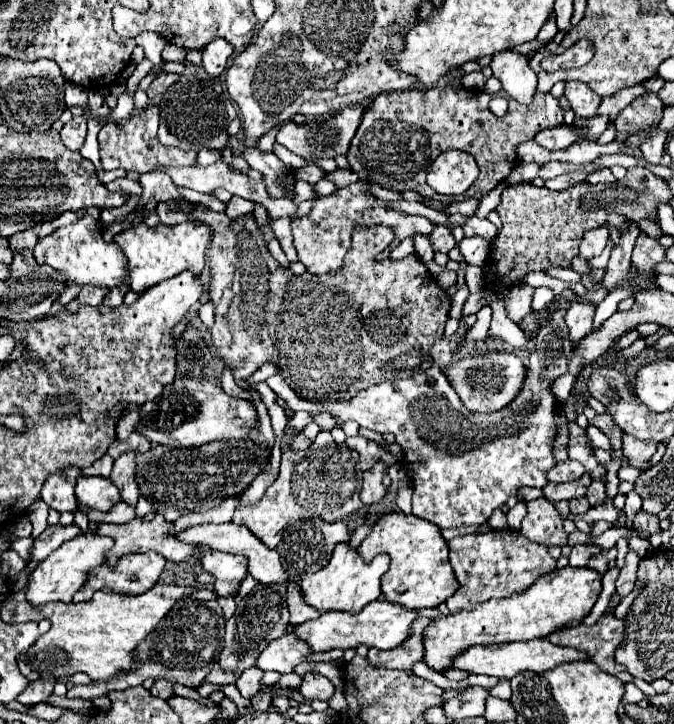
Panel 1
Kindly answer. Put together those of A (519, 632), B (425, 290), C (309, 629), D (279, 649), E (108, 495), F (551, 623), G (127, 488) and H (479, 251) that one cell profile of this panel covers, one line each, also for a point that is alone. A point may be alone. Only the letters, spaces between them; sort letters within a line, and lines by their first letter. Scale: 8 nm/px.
A F
B
C
D
E
G
H

